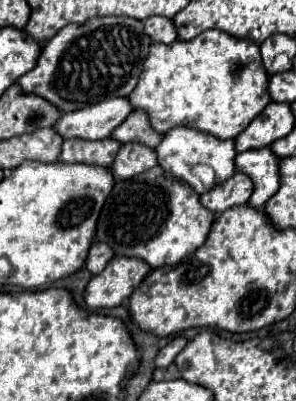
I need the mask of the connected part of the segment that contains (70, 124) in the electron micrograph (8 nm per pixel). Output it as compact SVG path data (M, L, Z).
M110 96L94 106L64 114L54 126L62 138L84 138L84 140L102 140L118 128L128 114L134 110L128 98Z

